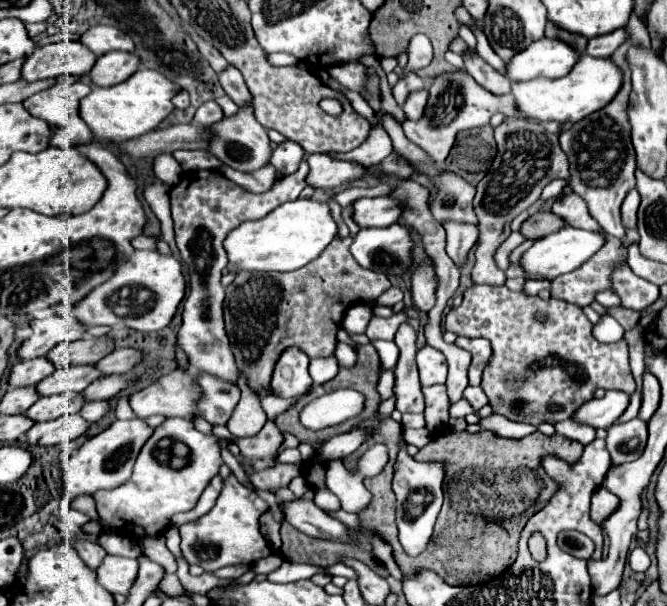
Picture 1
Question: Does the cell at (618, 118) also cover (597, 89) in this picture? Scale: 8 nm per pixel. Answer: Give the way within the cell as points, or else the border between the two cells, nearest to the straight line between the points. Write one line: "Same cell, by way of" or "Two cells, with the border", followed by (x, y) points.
Two cells, with the border (572, 123), (579, 122), (586, 118), (586, 116), (607, 106), (622, 89), (622, 86)

